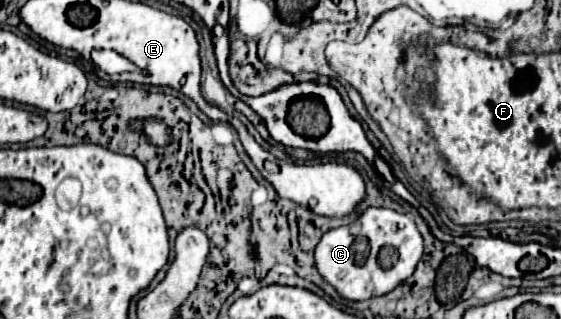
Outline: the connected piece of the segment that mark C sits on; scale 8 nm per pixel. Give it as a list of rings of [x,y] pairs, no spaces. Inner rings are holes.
[[[366,208],[352,224],[328,230],[316,246],[318,272],[348,300],[366,300],[386,294],[404,282],[422,258],[422,236],[406,214],[390,208]],[[382,246],[394,246],[398,250],[398,262],[392,268],[378,266],[378,250]]]

